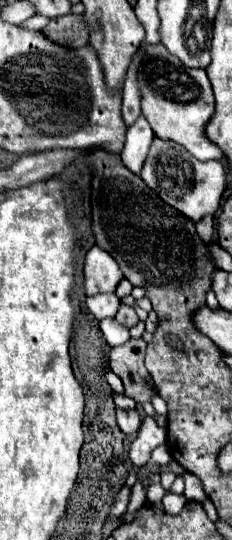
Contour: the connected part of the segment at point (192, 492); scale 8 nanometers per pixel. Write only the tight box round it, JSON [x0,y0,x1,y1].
[182,472,206,502]

